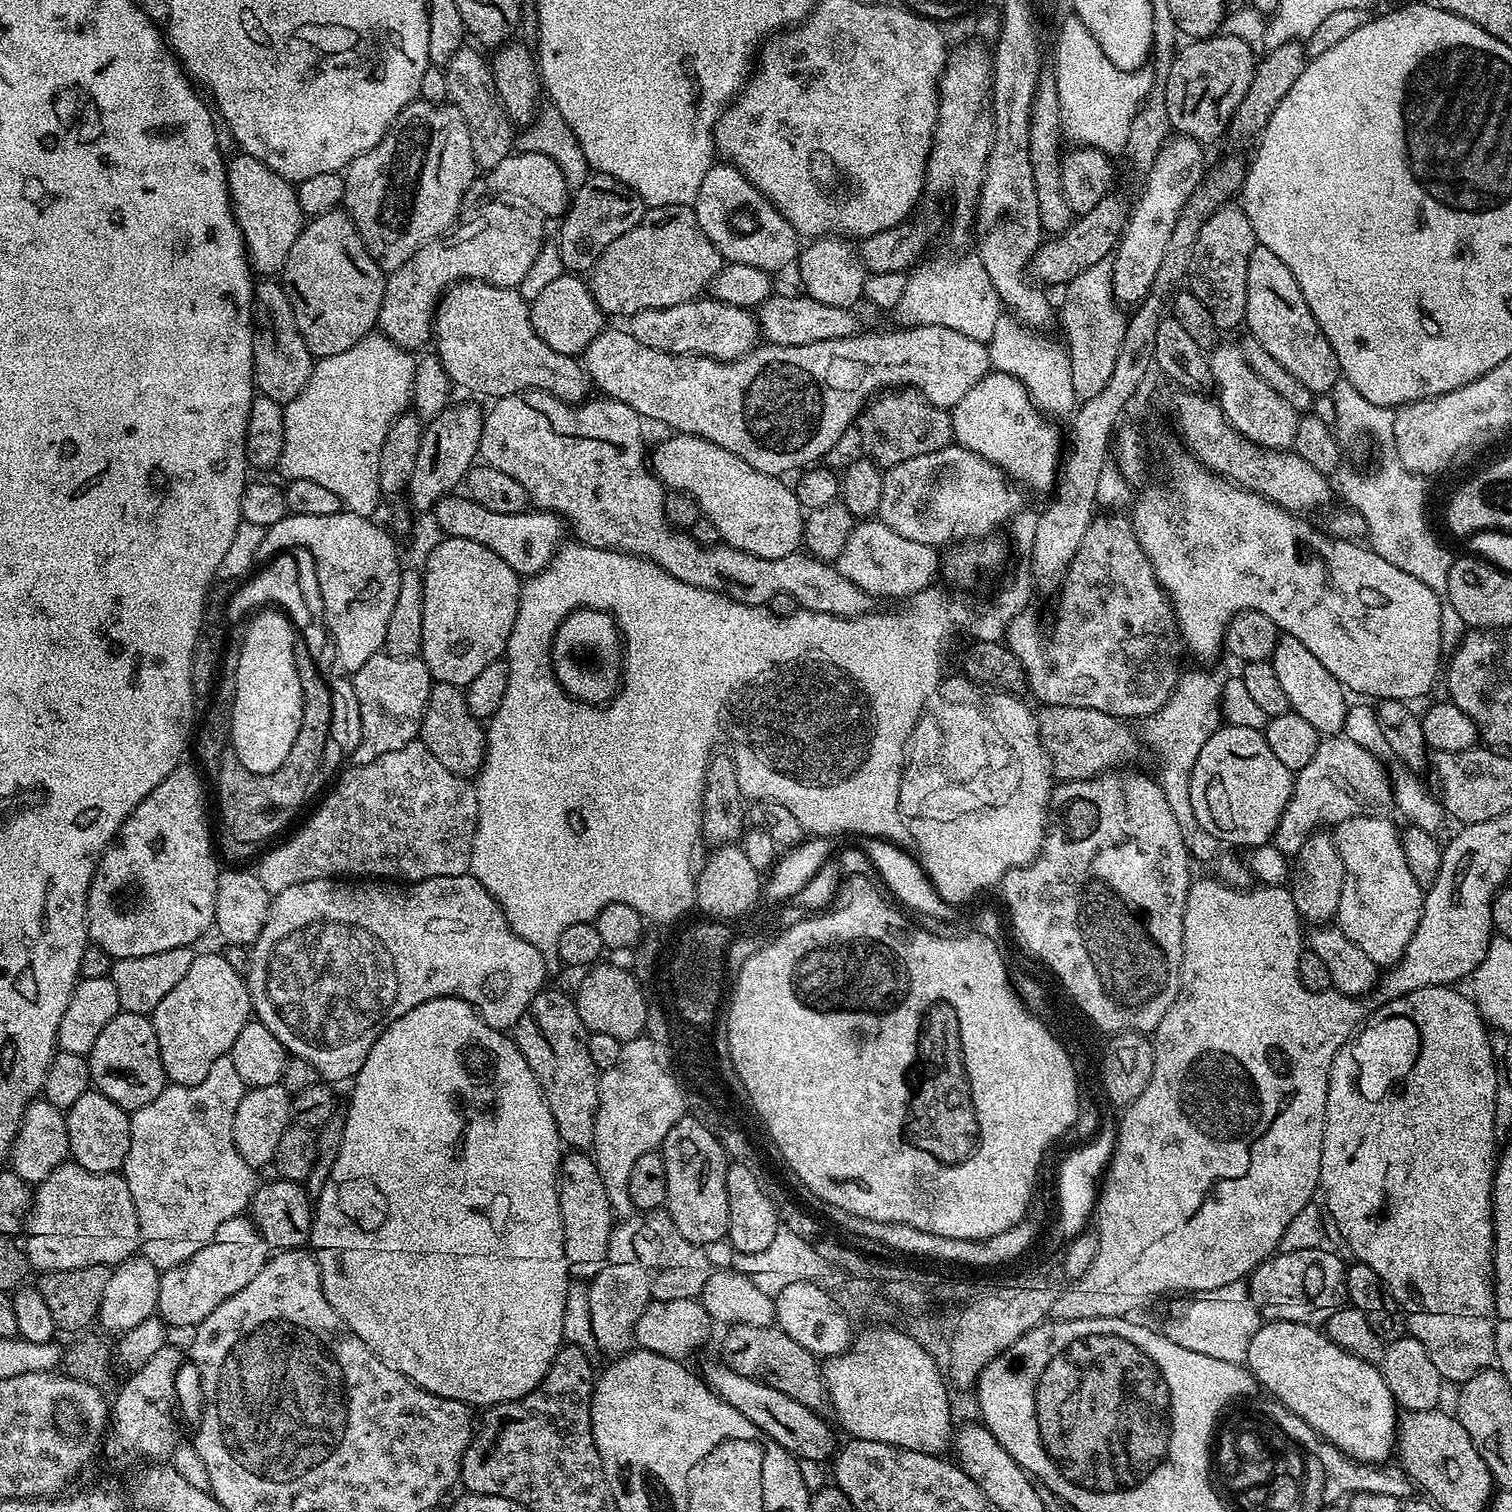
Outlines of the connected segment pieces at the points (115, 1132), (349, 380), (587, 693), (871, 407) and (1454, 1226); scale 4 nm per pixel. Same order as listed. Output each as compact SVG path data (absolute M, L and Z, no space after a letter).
M90 1090L74 1102L74 1106L66 1109L64 1118L66 1122L66 1134L68 1135L68 1154L71 1163L82 1166L82 1170L90 1170L98 1174L107 1172L119 1173L126 1162L126 1154L130 1154L130 1116L124 1109L120 1108L106 1094Z
M372 332L364 336L359 342L355 343L349 350L344 350L340 354L319 357L314 363L310 378L307 379L306 386L292 400L289 400L283 407L283 450L280 455L278 472L284 476L285 481L299 479L309 479L310 482L321 483L323 487L328 487L334 494L338 494L340 502L347 511L356 513L359 516L373 517L375 510L382 501L380 491L380 472L381 472L381 452L382 443L386 440L390 426L393 425L397 417L405 413L406 406L409 407L412 398L414 374L416 373L417 361L407 349L400 348L392 340L384 337L383 333Z
M572 604L572 608L556 620L552 636L548 636L548 676L552 676L556 692L560 692L576 712L612 712L612 708L624 700L624 692L628 692L628 632L624 632L624 624L620 624L620 612L616 612L616 608L604 608L604 604Z
M884 390L864 405L842 438L838 438L836 446L829 450L826 460L836 470L843 469L855 460L870 460L885 470L906 459L942 450L953 440L949 409L934 406L918 392Z
M1452 986L1443 988L1423 988L1422 990L1414 990L1410 994L1406 994L1402 998L1394 998L1394 1002L1389 1004L1381 1004L1375 1010L1376 1013L1369 1015L1365 1019L1362 1027L1353 1035L1351 1040L1340 1047L1336 1052L1336 1057L1332 1063L1330 1070L1330 1078L1328 1079L1328 1097L1326 1098L1326 1118L1324 1119L1324 1141L1322 1142L1322 1166L1320 1167L1320 1188L1322 1196L1324 1192L1324 1200L1328 1203L1326 1206L1327 1215L1332 1215L1332 1220L1336 1223L1336 1228L1340 1231L1342 1239L1348 1243L1348 1248L1353 1252L1355 1259L1359 1263L1370 1266L1370 1270L1374 1270L1374 1274L1378 1274L1378 1278L1383 1282L1384 1287L1388 1289L1394 1299L1398 1302L1398 1306L1404 1312L1404 1322L1407 1331L1418 1342L1422 1342L1422 1346L1426 1346L1426 1354L1430 1354L1430 1362L1434 1362L1434 1367L1438 1370L1438 1374L1445 1382L1463 1382L1470 1379L1474 1374L1478 1374L1483 1368L1489 1367L1496 1360L1496 1286L1494 1283L1494 1245L1492 1242L1492 1177L1496 1174L1496 1162L1498 1159L1498 1141L1496 1139L1496 1127L1494 1126L1494 1086L1496 1085L1496 1071L1494 1070L1494 1058L1490 1050L1490 1028L1483 1016L1480 1014L1479 1008L1476 1007L1475 1000L1464 996Z

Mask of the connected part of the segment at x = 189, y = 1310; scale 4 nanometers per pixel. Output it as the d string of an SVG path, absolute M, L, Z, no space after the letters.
M244 1214L230 1218L230 1222L222 1222L222 1226L218 1226L214 1238L206 1242L206 1246L202 1246L202 1250L198 1250L187 1264L167 1269L161 1275L156 1312L169 1329L195 1329L207 1316L214 1314L226 1298L254 1282L254 1274L258 1274L269 1259L268 1244L251 1219Z

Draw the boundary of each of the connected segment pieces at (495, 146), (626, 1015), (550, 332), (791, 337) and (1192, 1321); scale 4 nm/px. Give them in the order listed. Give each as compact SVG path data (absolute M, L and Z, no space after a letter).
M465 44L454 52L450 62L444 65L448 100L462 110L462 118L470 130L470 142L474 146L476 167L487 170L498 166L507 156L514 152L513 121L508 118L508 111L496 94L496 83L493 80L491 63L482 56L477 47Z
M600 962L583 973L580 985L574 991L578 1018L589 1033L611 1034L619 1040L633 1040L645 1035L648 1024L648 1000L644 997L645 985L626 970L609 962Z
M562 274L542 290L530 302L532 310L532 325L546 342L546 346L558 350L558 354L579 357L598 338L598 334L606 327L606 317L604 311L594 302L592 291L589 290L587 283L579 275Z
M773 294L758 305L755 313L760 335L769 344L778 346L810 346L810 342L826 342L834 338L854 336L858 331L856 312L850 308L826 306L806 294L800 296L779 296Z
M1239 1280L1211 1294L1200 1294L1189 1300L1192 1301L1188 1309L1166 1328L1167 1336L1178 1342L1178 1346L1186 1346L1186 1350L1194 1350L1222 1362L1244 1364L1248 1359L1250 1338L1258 1334L1262 1323L1261 1314L1248 1294L1247 1283Z

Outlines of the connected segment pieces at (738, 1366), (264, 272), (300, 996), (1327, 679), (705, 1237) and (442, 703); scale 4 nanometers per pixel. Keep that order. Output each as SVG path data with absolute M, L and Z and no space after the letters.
M745 1324L729 1327L727 1332L723 1359L728 1367L738 1374L749 1376L751 1380L774 1386L774 1390L782 1390L782 1394L790 1394L790 1398L802 1402L802 1406L815 1412L823 1413L829 1407L830 1397L824 1385L821 1361L810 1350L798 1346L790 1334L786 1334L779 1326L759 1328Z
M236 154L226 164L228 170L228 197L232 200L232 213L236 215L236 221L240 227L240 233L244 235L244 247L248 263L252 266L253 273L264 278L272 278L284 271L284 259L290 254L290 246L298 238L298 234L304 229L306 217L300 208L296 184L291 180L282 178L270 166L258 162L258 158Z
M439 876L429 880L417 880L409 883L403 892L400 886L385 886L380 882L372 882L368 892L364 888L355 888L355 883L345 882L340 878L331 880L311 880L302 882L298 886L288 886L286 890L275 893L268 906L268 917L258 934L256 941L250 945L250 970L246 975L248 993L252 999L252 1010L255 1019L261 1020L282 1042L282 1046L292 1056L306 1058L318 1070L321 1081L332 1080L351 1081L362 1070L362 1062L366 1062L366 1054L370 1054L370 1046L394 1023L402 1014L410 1014L414 1006L422 1006L422 1002L430 1002L434 998L443 996L457 996L465 1000L471 1008L476 1009L478 1015L492 1028L501 1030L515 1029L518 1018L530 1006L530 1002L545 987L544 960L545 953L539 952L530 942L518 938L514 930L506 922L500 903L478 882L475 876Z
M1281 635L1277 639L1271 661L1274 666L1274 674L1278 677L1282 691L1286 694L1289 709L1297 712L1302 718L1306 718L1306 722L1310 722L1310 726L1314 726L1314 730L1318 730L1321 737L1343 733L1350 700L1346 695L1344 685L1337 682L1334 674L1330 674L1330 670L1326 670L1326 666L1322 666L1322 662L1318 662L1318 658L1314 658L1314 654L1310 654L1310 650L1306 650L1306 646L1302 646L1302 642L1298 642L1298 638L1293 636Z
M686 1114L666 1134L662 1145L666 1162L666 1211L672 1215L678 1234L689 1242L701 1246L716 1244L728 1235L728 1199L726 1198L726 1174L730 1157L714 1136L691 1114Z
M433 683L430 690L430 698L426 702L426 710L422 718L418 740L419 743L426 746L426 750L430 750L430 754L434 754L434 758L438 758L438 762L442 762L442 766L446 766L446 770L450 770L456 776L463 776L465 778L475 777L484 764L485 725L470 712L470 706L466 706L466 698L463 691L457 685Z

